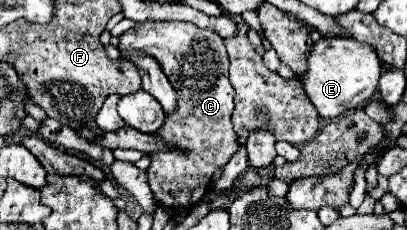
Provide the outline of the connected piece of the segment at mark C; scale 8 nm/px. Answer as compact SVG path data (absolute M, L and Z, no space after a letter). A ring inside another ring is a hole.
M141 22L137 28L125 32L119 36L119 50L123 54L131 54L135 50L147 52L149 56L155 56L167 74L171 86L177 92L177 106L173 112L167 114L165 124L155 132L169 150L165 152L153 152L151 156L151 166L147 170L149 176L149 186L151 192L157 200L157 204L165 208L193 208L197 206L203 196L207 194L211 186L211 178L217 170L221 170L229 158L239 150L237 134L233 132L231 126L231 112L233 112L233 98L235 90L229 82L229 72L227 72L227 50L223 44L223 38L217 36L215 32L201 30L195 24L187 22Z

